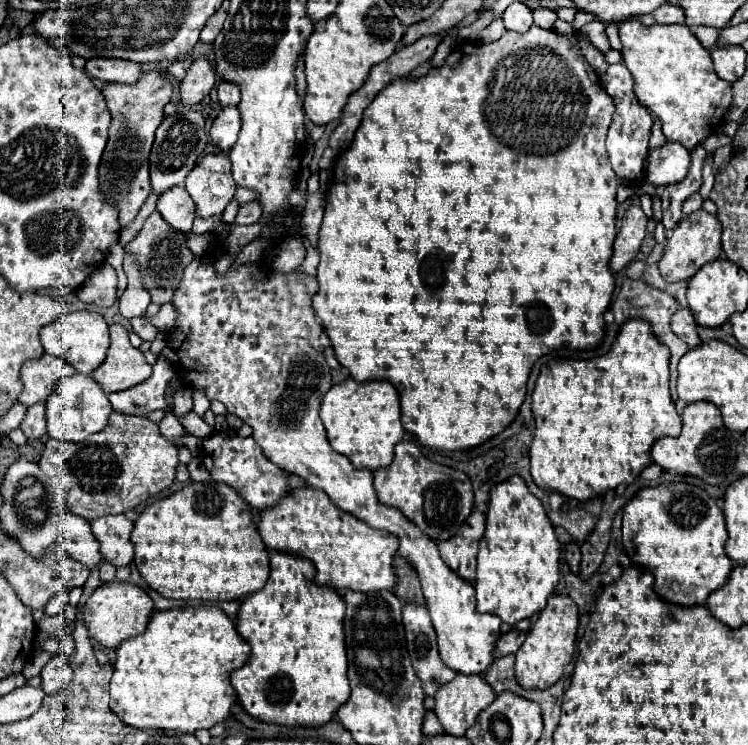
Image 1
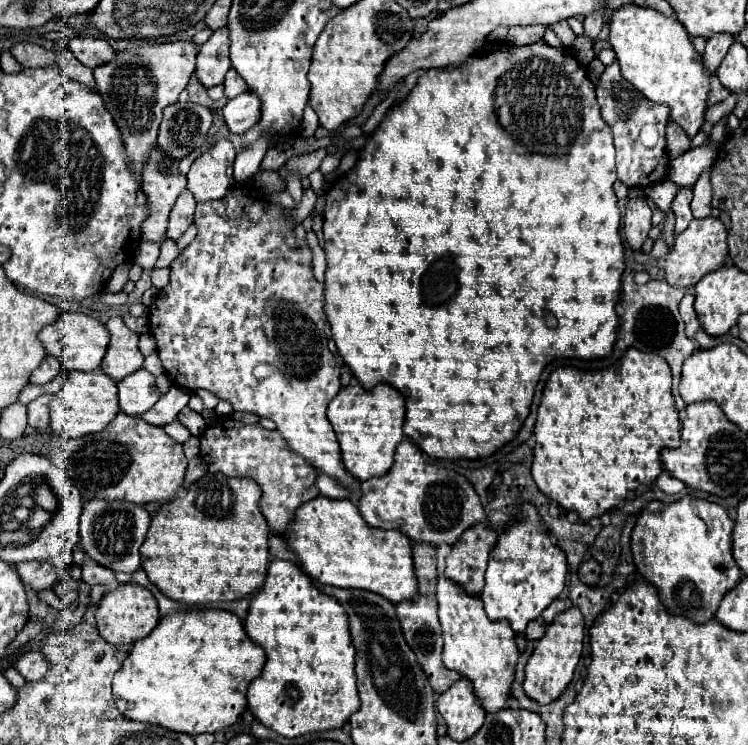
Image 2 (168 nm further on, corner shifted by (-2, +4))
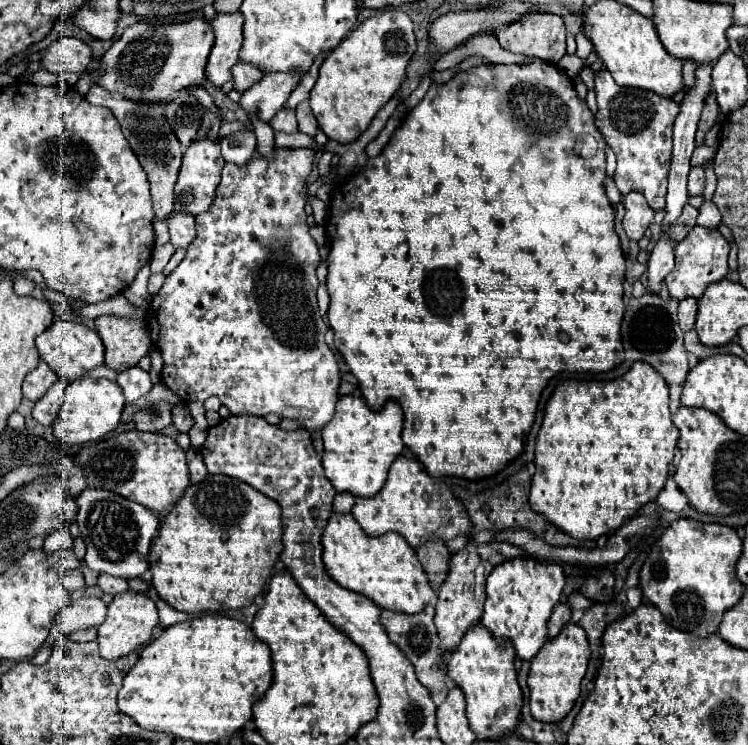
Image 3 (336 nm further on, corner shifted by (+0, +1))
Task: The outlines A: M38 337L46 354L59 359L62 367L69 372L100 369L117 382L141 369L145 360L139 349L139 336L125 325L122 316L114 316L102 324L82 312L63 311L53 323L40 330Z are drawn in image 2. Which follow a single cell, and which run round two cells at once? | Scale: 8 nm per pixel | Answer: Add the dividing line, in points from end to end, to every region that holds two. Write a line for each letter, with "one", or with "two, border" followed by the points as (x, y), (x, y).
A: two, border (105, 324), (109, 340), (106, 352), (100, 363), (100, 368)

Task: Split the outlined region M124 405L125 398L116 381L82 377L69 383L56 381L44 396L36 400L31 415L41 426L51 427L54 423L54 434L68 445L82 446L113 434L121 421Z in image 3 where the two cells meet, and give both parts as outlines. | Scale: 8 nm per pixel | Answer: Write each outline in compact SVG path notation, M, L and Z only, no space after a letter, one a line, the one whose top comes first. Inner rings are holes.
M82 377L67 383L65 397L62 401L60 411L54 419L54 434L68 442L82 446L97 442L106 435L113 434L113 431L120 423L125 398L122 390L116 381L107 378L92 379Z
M58 380L52 384L44 396L36 400L31 415L38 424L49 427L53 425L52 423L60 411L62 401L64 400L66 386L67 382Z

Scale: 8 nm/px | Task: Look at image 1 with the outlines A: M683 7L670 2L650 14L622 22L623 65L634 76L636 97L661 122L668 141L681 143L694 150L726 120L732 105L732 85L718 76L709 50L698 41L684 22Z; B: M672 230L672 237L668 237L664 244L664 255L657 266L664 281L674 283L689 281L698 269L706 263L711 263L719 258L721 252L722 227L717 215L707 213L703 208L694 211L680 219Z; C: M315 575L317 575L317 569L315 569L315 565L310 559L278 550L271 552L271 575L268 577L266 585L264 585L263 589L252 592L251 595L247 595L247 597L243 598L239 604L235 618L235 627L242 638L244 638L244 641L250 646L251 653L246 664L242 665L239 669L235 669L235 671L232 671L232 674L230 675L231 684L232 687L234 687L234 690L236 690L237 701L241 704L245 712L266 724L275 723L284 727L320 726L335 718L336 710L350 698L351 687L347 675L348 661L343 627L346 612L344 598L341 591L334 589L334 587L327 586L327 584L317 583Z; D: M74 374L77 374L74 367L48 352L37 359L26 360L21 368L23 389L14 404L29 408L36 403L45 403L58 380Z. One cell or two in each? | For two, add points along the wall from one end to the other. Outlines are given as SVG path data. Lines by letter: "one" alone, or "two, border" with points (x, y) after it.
A: two, border (636, 17), (638, 21), (646, 26), (683, 23)
B: one
C: one
D: one

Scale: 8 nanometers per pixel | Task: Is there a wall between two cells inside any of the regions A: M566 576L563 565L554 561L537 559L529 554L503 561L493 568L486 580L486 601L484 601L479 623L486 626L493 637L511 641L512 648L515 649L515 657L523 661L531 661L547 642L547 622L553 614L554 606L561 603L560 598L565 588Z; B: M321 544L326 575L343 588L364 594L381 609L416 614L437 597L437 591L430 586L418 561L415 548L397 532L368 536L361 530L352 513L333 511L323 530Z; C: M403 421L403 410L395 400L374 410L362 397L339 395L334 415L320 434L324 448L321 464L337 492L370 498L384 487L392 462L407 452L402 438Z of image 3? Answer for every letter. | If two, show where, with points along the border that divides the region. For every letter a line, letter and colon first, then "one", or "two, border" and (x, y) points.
A: one
B: one
C: one

